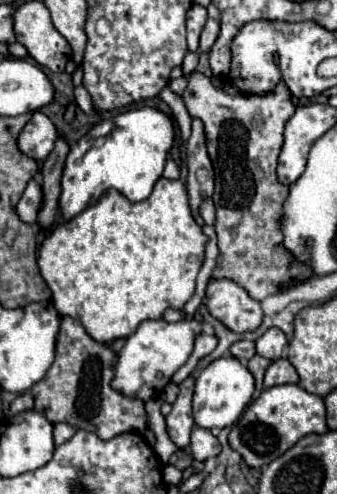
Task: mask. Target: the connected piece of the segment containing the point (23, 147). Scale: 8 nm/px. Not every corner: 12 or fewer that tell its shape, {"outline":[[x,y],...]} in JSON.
{"outline":[[35,111],[19,133],[21,153],[39,161],[51,153],[57,129]]}

